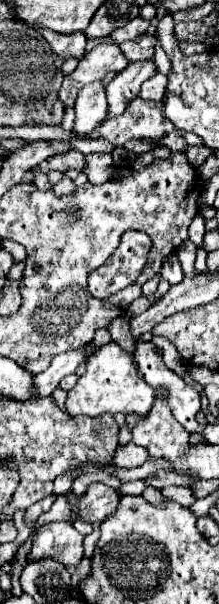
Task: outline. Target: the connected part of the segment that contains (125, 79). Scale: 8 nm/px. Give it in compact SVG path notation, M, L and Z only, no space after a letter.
M148 59L144 63L130 63L124 71L120 71L106 89L110 89L110 101L108 101L108 115L120 115L126 105L138 97L140 85L154 77L158 73L154 59Z

